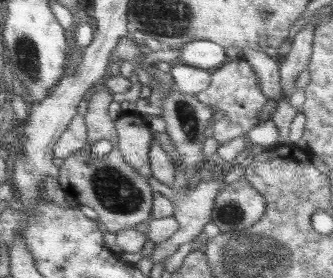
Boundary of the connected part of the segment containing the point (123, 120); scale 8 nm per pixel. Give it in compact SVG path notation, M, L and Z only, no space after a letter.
M136 113L123 114L117 120L116 126L119 131L117 148L123 153L125 161L135 167L141 176L152 176L148 156L155 135L153 130Z

